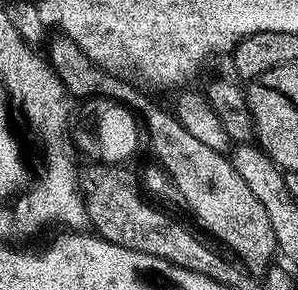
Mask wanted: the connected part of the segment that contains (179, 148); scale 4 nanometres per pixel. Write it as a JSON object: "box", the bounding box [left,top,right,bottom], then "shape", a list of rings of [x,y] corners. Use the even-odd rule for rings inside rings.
{"box":[47,34,278,269],"shape":[[[65,34],[59,36],[49,56],[47,55],[47,60],[59,81],[62,82],[64,91],[69,96],[71,94],[79,98],[78,100],[102,97],[137,106],[139,110],[143,110],[147,114],[148,124],[151,124],[153,134],[159,136],[155,144],[159,146],[161,156],[175,172],[177,180],[183,186],[185,196],[197,210],[201,210],[209,230],[219,232],[219,236],[223,236],[225,240],[234,244],[235,248],[244,254],[244,259],[251,264],[253,269],[268,269],[272,265],[273,256],[276,256],[278,251],[273,224],[265,211],[265,206],[254,197],[253,190],[249,189],[245,180],[241,178],[241,174],[233,170],[230,159],[224,153],[203,145],[193,134],[190,134],[189,130],[185,129],[185,126],[182,126],[174,113],[161,108],[129,81],[93,64],[86,49],[80,47],[75,41]],[[163,132],[171,136],[171,144],[175,144],[175,148],[163,148],[163,144],[167,144],[167,140],[163,140]]]}

